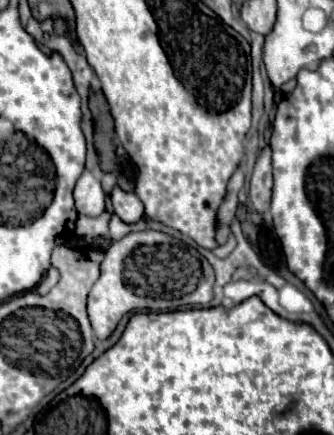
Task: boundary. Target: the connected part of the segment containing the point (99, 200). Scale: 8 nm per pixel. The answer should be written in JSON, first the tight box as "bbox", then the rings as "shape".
{"bbox":[74,171,106,217],"shape":[[[84,171],[74,187],[74,203],[80,215],[98,217],[106,209],[106,195],[100,187],[100,181],[90,173]]]}

